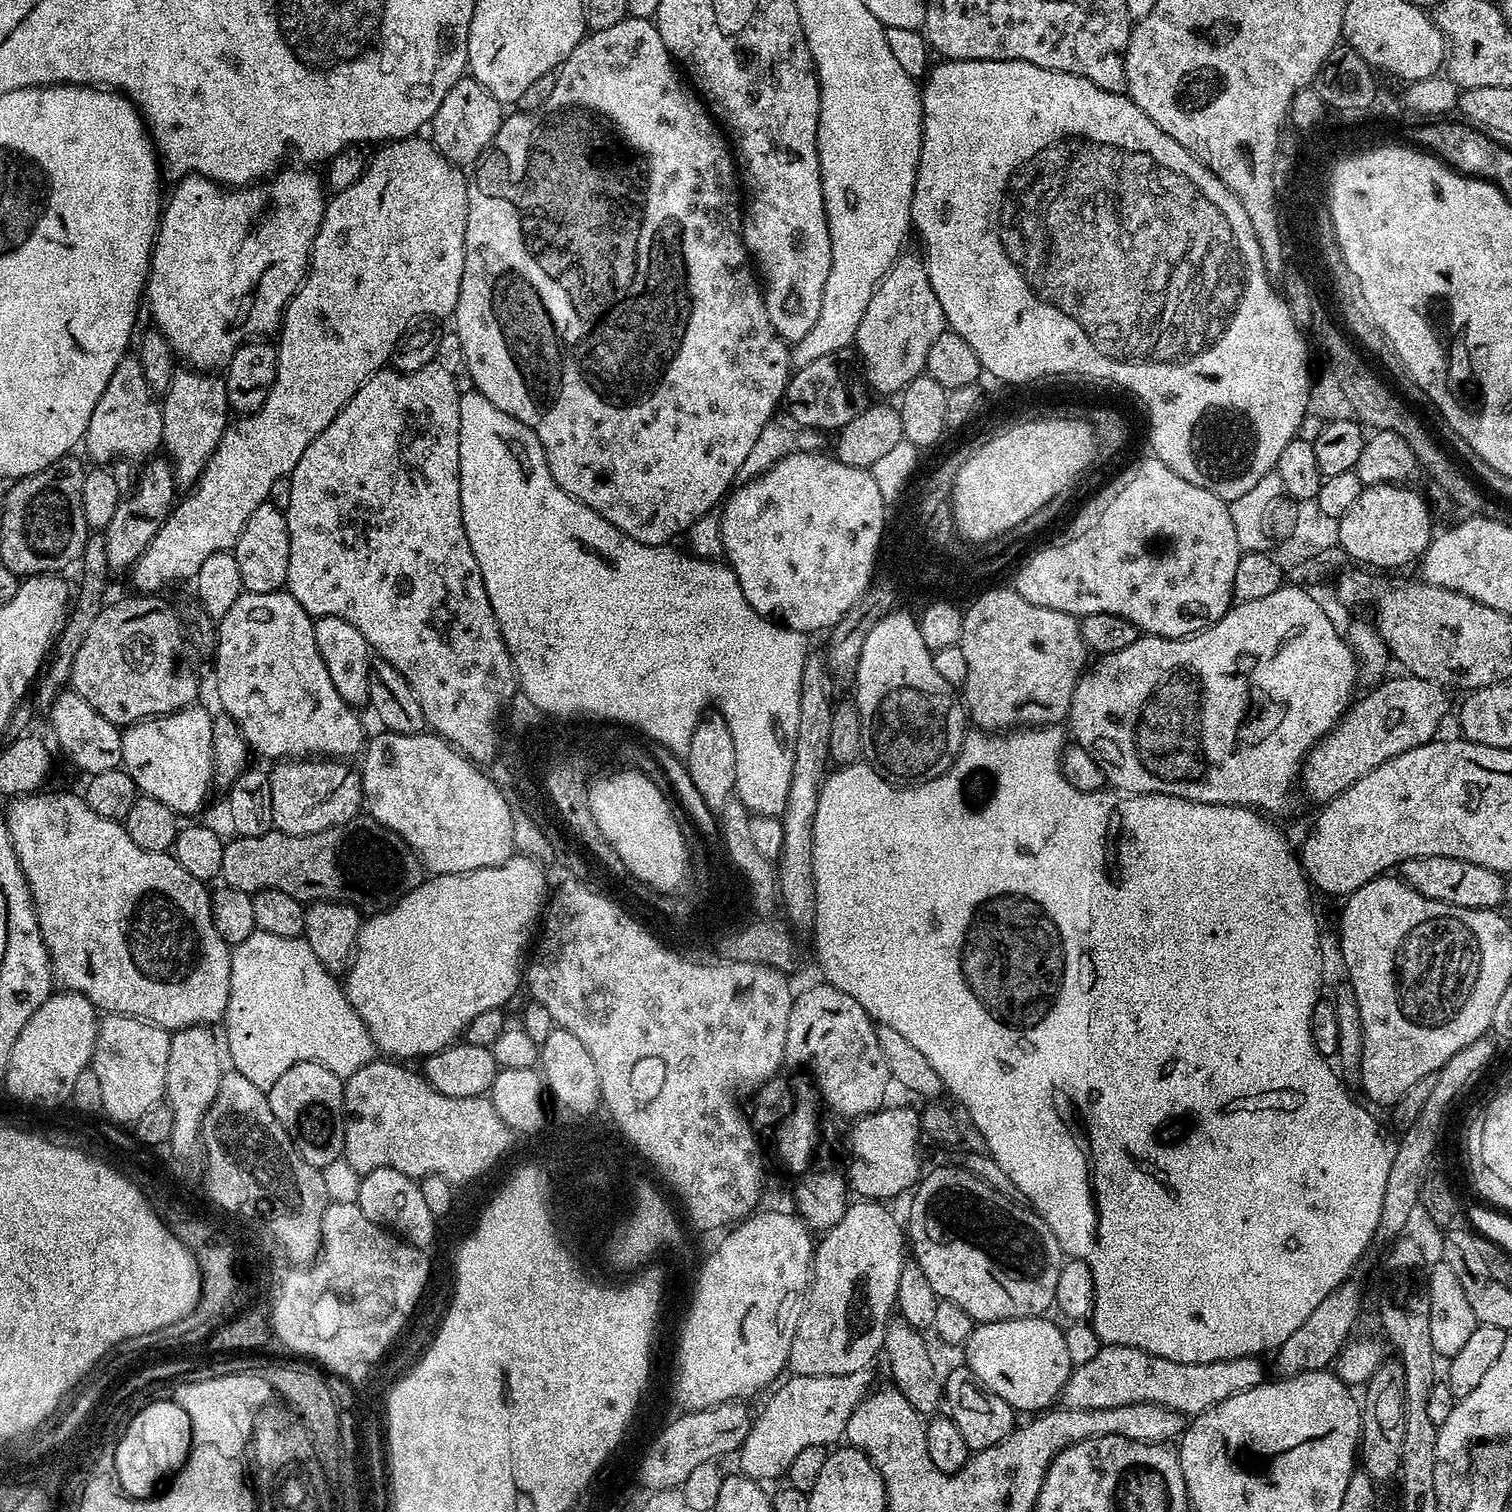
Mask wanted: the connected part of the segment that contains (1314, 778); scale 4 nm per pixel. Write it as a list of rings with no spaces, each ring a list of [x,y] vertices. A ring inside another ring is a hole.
[[[1399,674],[1391,680],[1385,678],[1375,685],[1364,697],[1357,699],[1345,712],[1344,717],[1333,726],[1332,731],[1326,733],[1317,744],[1308,751],[1304,757],[1303,765],[1298,777],[1299,787],[1304,787],[1304,792],[1312,800],[1317,800],[1317,805],[1323,806],[1333,800],[1342,790],[1354,786],[1358,778],[1370,774],[1382,762],[1394,758],[1398,754],[1406,754],[1406,750],[1414,750],[1414,746],[1422,746],[1437,739],[1440,723],[1448,712],[1449,689],[1443,684],[1435,684],[1417,676]]]

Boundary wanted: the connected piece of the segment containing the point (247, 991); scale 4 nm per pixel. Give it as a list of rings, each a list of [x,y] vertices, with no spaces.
[[[257,930],[246,938],[246,942],[235,945],[231,953],[230,998],[222,1021],[222,1029],[228,1035],[226,1056],[231,1067],[254,1086],[263,1090],[272,1088],[290,1066],[311,1060],[326,1066],[326,1070],[335,1076],[346,1078],[362,1070],[362,1066],[377,1055],[372,1035],[354,1006],[350,1006],[341,981],[318,962],[318,954],[310,950],[307,940],[299,936],[282,938],[278,934]]]

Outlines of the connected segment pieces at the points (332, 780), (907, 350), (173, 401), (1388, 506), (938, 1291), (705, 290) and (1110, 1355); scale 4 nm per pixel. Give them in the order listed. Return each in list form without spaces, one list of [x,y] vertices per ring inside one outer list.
[[[285,758],[273,763],[268,772],[273,829],[305,836],[357,819],[365,803],[364,786],[359,771],[351,772],[344,764],[336,758]]]
[[[901,255],[891,270],[872,289],[870,306],[864,308],[862,322],[856,324],[855,351],[862,361],[864,379],[871,391],[903,392],[915,376],[925,371],[930,346],[946,330],[938,294],[930,286],[928,266],[919,255]]]
[[[200,370],[173,371],[170,386],[162,393],[162,448],[170,461],[177,485],[191,489],[199,480],[222,434],[230,426],[228,395],[223,379]]]
[[[1397,482],[1395,484],[1369,484],[1363,490],[1362,494],[1358,494],[1358,502],[1354,502],[1354,506],[1350,506],[1350,510],[1346,510],[1346,514],[1340,519],[1340,541],[1339,547],[1347,556],[1349,561],[1357,560],[1357,565],[1367,566],[1369,569],[1377,570],[1376,568],[1404,568],[1407,564],[1415,565],[1417,561],[1423,557],[1424,551],[1428,548],[1428,543],[1432,540],[1434,535],[1434,527],[1432,528],[1432,512],[1428,509],[1428,504],[1424,501],[1424,496],[1420,492],[1415,492],[1414,489],[1408,488],[1412,486],[1405,486],[1403,483]]]
[[[963,1167],[940,1168],[927,1176],[928,1173],[919,1181],[916,1197],[908,1208],[906,1240],[934,1294],[941,1300],[954,1302],[954,1306],[962,1306],[972,1321],[981,1324],[1044,1316],[1047,1308],[1056,1303],[1058,1276],[1066,1261],[1066,1253],[1050,1226],[1031,1207],[1015,1204],[1013,1197],[998,1194],[998,1190],[986,1186],[986,1182],[965,1172]]]
[[[629,15],[627,20],[618,22],[618,26],[610,26],[606,30],[598,30],[597,32],[588,32],[579,46],[560,65],[556,72],[554,91],[551,92],[550,98],[546,98],[546,102],[542,106],[538,106],[538,110],[533,112],[516,110],[513,113],[513,116],[505,115],[501,119],[498,134],[492,139],[492,147],[475,165],[474,171],[476,173],[468,180],[464,269],[462,270],[462,286],[458,290],[454,321],[456,320],[456,336],[460,339],[460,352],[464,355],[464,364],[468,367],[469,378],[472,379],[471,387],[486,398],[490,398],[490,402],[494,402],[494,406],[498,406],[498,410],[510,414],[510,418],[518,418],[518,422],[522,422],[522,426],[530,426],[530,430],[534,430],[538,442],[544,448],[544,457],[548,463],[550,474],[561,490],[570,494],[575,500],[580,500],[586,506],[590,506],[590,510],[594,510],[599,516],[606,518],[606,522],[613,524],[622,534],[626,534],[643,544],[667,545],[672,542],[668,540],[674,539],[679,532],[687,533],[696,520],[711,513],[729,495],[739,474],[739,467],[746,461],[746,456],[753,449],[758,434],[761,434],[763,428],[773,419],[772,411],[775,410],[779,402],[781,405],[788,391],[790,348],[774,330],[774,326],[770,322],[770,314],[766,314],[762,284],[754,271],[754,264],[748,255],[748,248],[744,245],[744,237],[741,232],[742,188],[738,183],[738,165],[734,159],[734,153],[725,133],[718,127],[717,121],[708,111],[703,99],[689,87],[685,77],[678,71],[678,65],[666,50],[666,42],[662,42],[655,23],[642,16]]]
[[[1105,1344],[1098,1350],[1098,1354],[1094,1354],[1094,1358],[1090,1358],[1090,1362],[1082,1362],[1073,1367],[1058,1400],[1063,1407],[1074,1410],[1106,1410],[1110,1406],[1157,1404],[1191,1418],[1218,1402],[1226,1402],[1226,1398],[1234,1398],[1234,1394],[1242,1394],[1242,1390],[1254,1390],[1254,1386],[1264,1383],[1266,1373],[1262,1361],[1255,1356],[1243,1356],[1218,1362],[1170,1362],[1170,1358],[1155,1356],[1130,1346]]]

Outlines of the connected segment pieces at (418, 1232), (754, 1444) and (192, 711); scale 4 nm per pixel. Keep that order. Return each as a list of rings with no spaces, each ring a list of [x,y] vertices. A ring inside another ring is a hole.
[[[379,1168],[373,1172],[363,1173],[356,1203],[370,1222],[388,1229],[400,1239],[413,1244],[415,1248],[431,1249],[438,1218],[432,1213],[430,1206],[426,1206],[426,1198],[422,1198],[420,1185],[413,1177],[393,1168]]]
[[[863,1368],[854,1370],[854,1374],[833,1376],[789,1375],[789,1380],[785,1379],[775,1389],[777,1392],[765,1402],[764,1409],[755,1413],[750,1430],[735,1457],[740,1467],[737,1469],[751,1480],[765,1482],[775,1476],[783,1477],[790,1462],[794,1462],[794,1457],[801,1450],[806,1450],[806,1446],[835,1445],[835,1440],[844,1436],[850,1414],[854,1414],[856,1407],[873,1391],[870,1373],[868,1368]]]
[[[189,706],[180,708],[176,712],[171,712],[165,716],[151,716],[148,720],[140,720],[136,724],[127,725],[122,732],[122,758],[120,759],[124,771],[130,774],[130,778],[136,783],[137,789],[143,795],[154,798],[158,802],[166,802],[166,806],[170,806],[170,810],[174,810],[181,817],[188,816],[191,812],[196,812],[208,800],[208,787],[213,787],[214,781],[212,778],[212,722],[214,719],[213,713],[208,713],[201,706]]]

